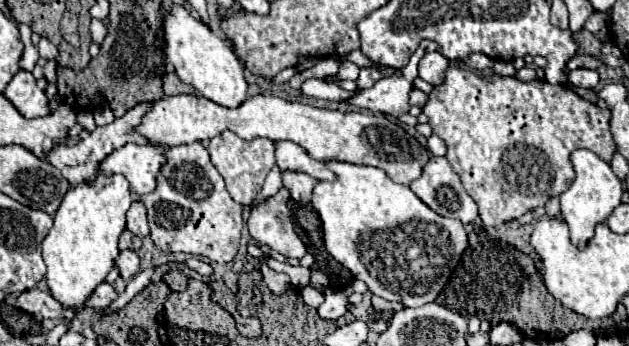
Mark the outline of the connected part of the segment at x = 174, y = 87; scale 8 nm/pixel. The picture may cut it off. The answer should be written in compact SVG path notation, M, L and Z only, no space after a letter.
M168 71L168 75L164 77L164 93L166 95L180 95L180 93L196 93L196 89L192 85L186 85L178 79L178 75L174 71Z

